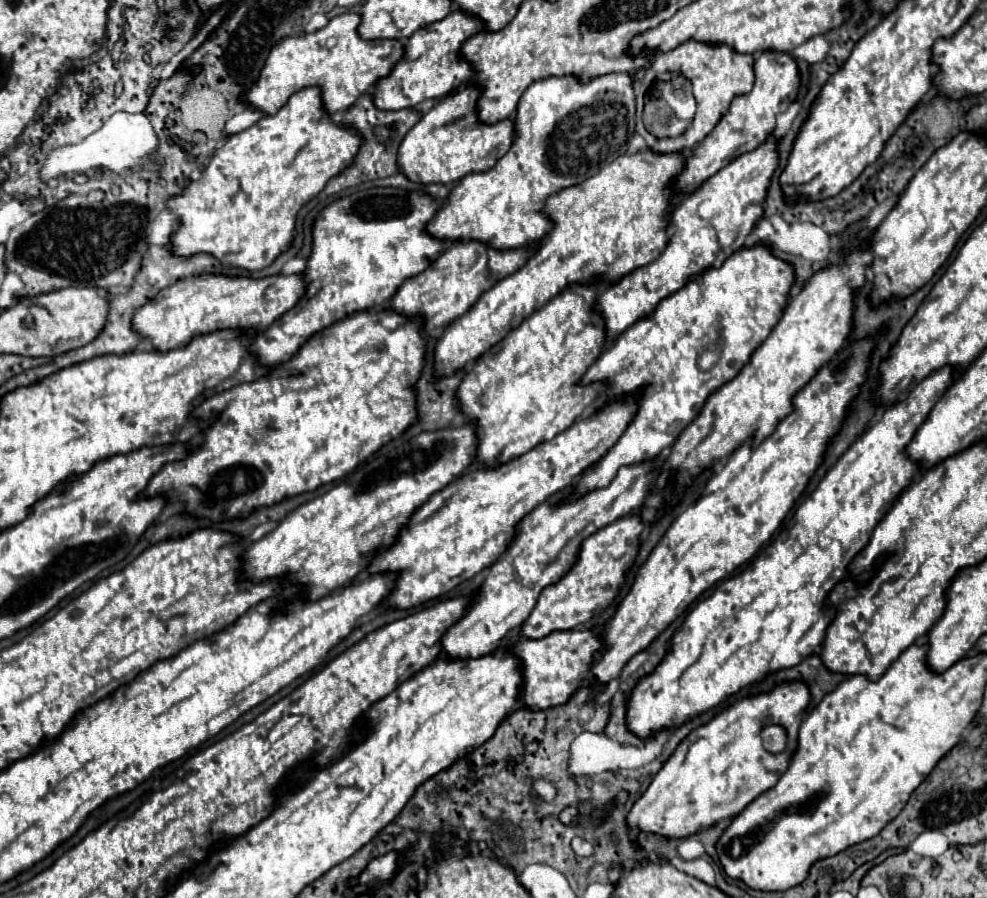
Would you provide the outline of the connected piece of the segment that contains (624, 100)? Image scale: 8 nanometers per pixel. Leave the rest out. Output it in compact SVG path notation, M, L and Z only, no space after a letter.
M606 74L588 84L578 84L574 76L546 78L534 82L520 98L514 116L514 142L510 150L488 172L468 174L452 186L446 202L426 224L426 232L438 240L478 240L496 250L514 250L532 246L546 236L552 222L542 214L548 196L576 186L604 164L620 156L622 146L634 136L634 88L630 74Z

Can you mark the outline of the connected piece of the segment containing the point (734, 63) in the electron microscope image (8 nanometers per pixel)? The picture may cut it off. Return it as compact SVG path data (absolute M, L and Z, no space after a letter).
M684 42L678 48L666 52L666 54L658 54L652 62L652 66L648 68L648 72L644 74L644 80L636 86L636 88L648 88L660 74L664 72L680 72L690 84L692 84L692 94L696 98L698 110L694 116L692 126L676 136L676 138L654 138L652 134L648 134L648 130L642 126L642 108L644 102L638 102L638 112L636 112L636 132L646 140L648 148L652 152L658 154L672 154L672 152L680 152L680 150L690 150L696 144L700 144L720 122L720 118L728 112L730 102L740 96L740 94L748 94L754 86L754 58L750 54L738 54L734 50L730 50L728 46L710 46L710 44L702 44L702 42Z

